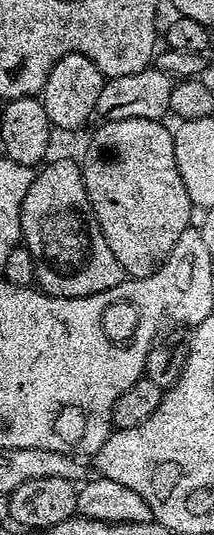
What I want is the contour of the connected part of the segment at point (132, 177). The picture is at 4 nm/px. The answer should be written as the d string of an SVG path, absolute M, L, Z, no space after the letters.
M123 118L123 122L104 122L100 127L83 159L87 198L115 262L126 277L142 280L167 262L175 242L190 231L189 219L195 209L179 178L179 166L175 166L170 125L161 120Z

